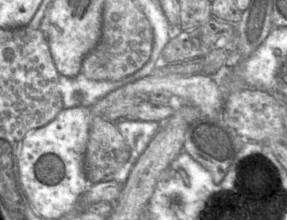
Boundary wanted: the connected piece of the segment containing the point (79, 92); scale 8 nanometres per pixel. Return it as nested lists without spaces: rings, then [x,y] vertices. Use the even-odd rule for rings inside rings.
[[[151,54],[147,63],[140,70],[117,81],[91,80],[82,73],[74,77],[59,74],[59,91],[64,108],[92,106],[110,92],[151,75],[156,67],[156,61],[152,61],[153,56]]]

